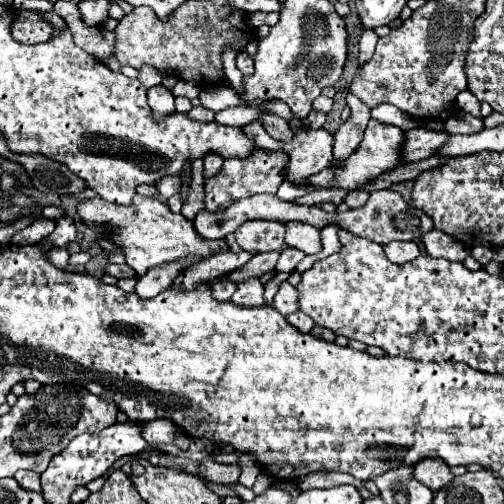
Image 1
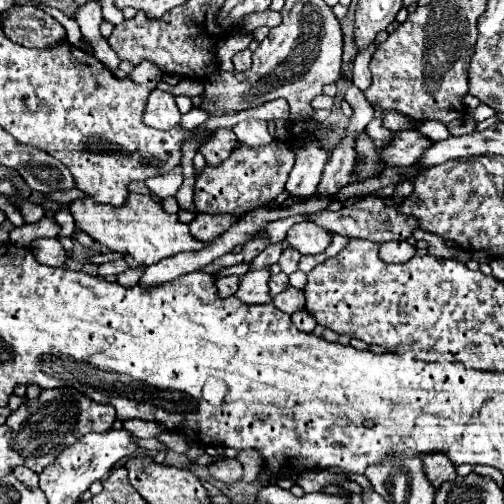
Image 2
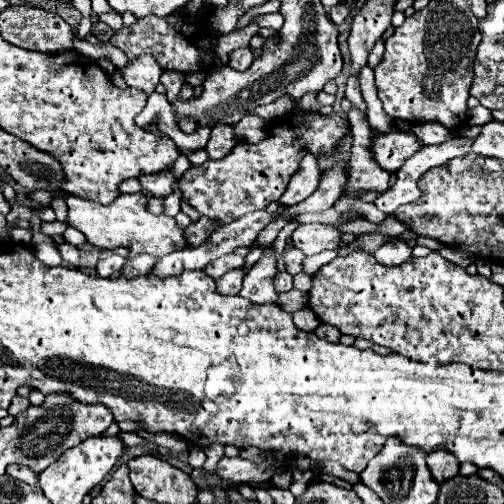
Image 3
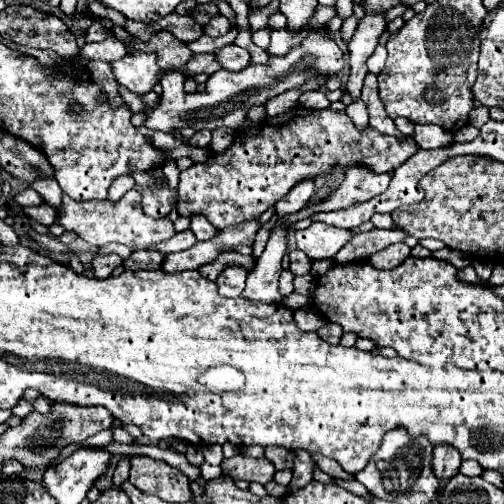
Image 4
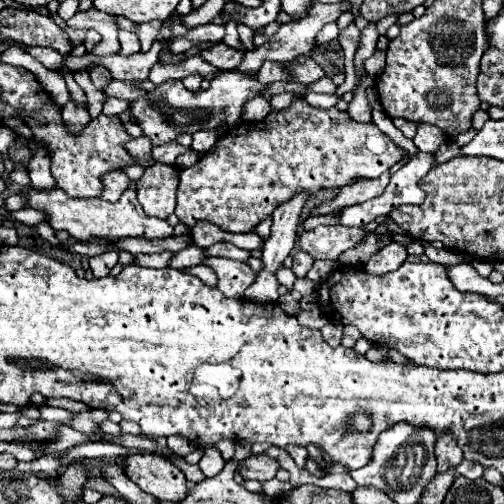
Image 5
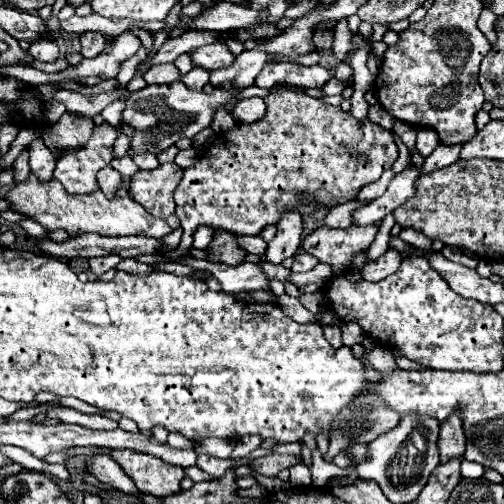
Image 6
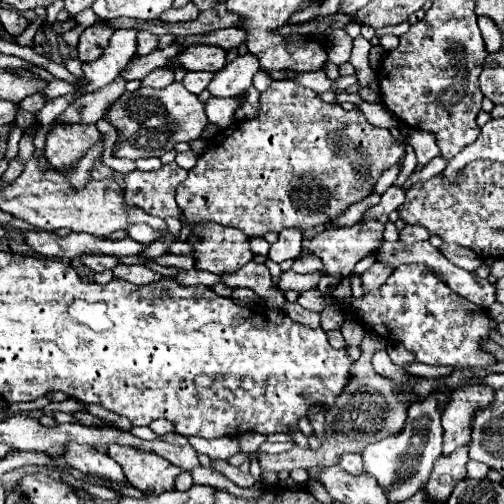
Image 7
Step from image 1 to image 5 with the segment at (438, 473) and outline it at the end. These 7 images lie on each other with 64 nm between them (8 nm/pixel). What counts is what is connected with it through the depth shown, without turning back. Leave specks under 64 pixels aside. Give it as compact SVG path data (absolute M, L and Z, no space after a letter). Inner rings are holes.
M444 434L436 440L436 462L438 462L438 472L444 472L448 468L458 468L458 464L462 462L462 450L458 448L456 440L450 434Z

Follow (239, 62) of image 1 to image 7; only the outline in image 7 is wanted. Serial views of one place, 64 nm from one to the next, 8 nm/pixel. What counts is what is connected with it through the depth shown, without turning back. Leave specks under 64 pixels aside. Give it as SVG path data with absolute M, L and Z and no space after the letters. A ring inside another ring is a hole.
M194 44L194 46L188 46L182 54L178 54L178 58L170 64L170 68L174 70L178 62L186 70L218 72L220 68L226 66L226 50L220 46L210 46L210 44Z

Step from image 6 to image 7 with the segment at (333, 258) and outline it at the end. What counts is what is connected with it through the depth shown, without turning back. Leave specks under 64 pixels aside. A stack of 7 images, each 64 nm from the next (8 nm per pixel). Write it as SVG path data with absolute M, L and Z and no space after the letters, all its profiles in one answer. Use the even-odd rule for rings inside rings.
M372 220L368 224L358 222L350 228L328 228L308 240L308 250L324 262L326 274L336 276L336 278L346 278L354 270L354 264L358 264L364 256L376 250L382 234L384 234L384 224L378 220Z

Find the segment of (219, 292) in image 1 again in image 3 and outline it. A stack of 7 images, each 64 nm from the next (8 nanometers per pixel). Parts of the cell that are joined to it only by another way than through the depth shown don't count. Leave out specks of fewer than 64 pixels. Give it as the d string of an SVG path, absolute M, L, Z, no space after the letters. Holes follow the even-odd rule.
M230 270L228 274L224 274L224 276L220 276L216 280L218 292L224 294L224 296L226 294L238 294L240 288L242 288L242 278L244 278L244 272L242 270Z

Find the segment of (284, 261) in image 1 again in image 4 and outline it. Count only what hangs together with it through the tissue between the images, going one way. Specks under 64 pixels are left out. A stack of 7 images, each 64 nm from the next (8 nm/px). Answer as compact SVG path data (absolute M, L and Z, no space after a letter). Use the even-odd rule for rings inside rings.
M292 250L290 254L290 272L292 274L306 274L310 272L310 258L302 250Z

